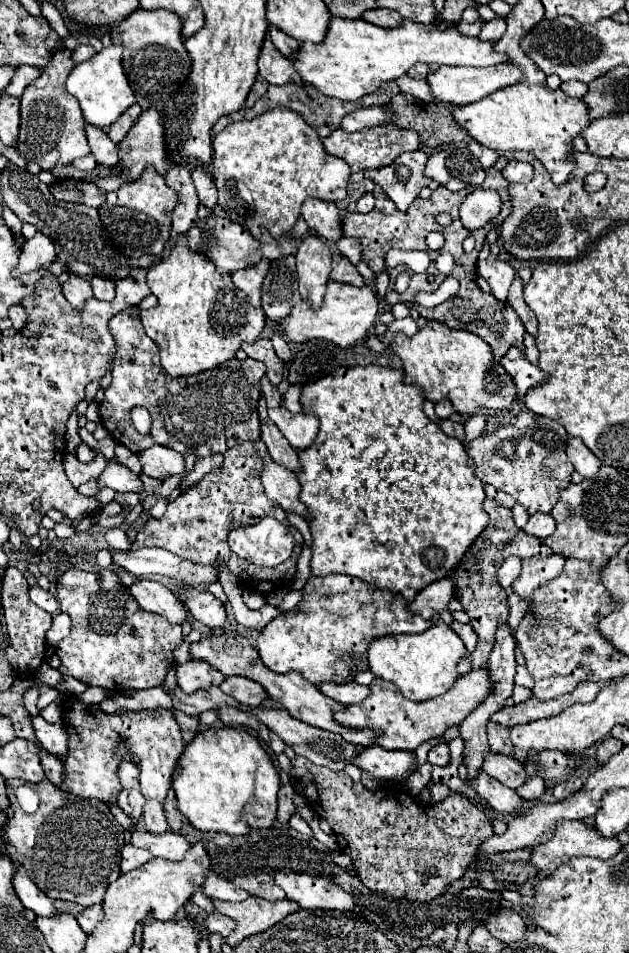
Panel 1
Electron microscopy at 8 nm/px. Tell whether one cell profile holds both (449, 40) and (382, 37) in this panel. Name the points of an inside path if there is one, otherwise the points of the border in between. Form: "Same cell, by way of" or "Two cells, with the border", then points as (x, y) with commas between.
Same cell, by way of (394, 39)

